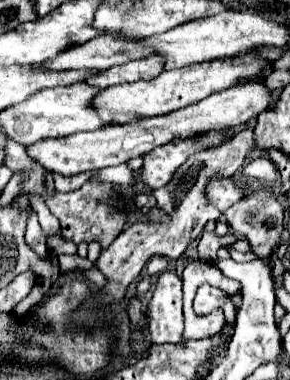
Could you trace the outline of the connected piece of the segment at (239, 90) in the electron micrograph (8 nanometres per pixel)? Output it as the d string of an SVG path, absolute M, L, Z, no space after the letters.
M246 83L246 85L238 85L238 87L212 93L194 105L188 105L184 109L178 109L166 115L158 115L158 117L150 117L150 119L142 119L142 121L134 121L126 125L114 125L114 127L110 125L110 127L86 131L86 133L74 133L74 135L60 137L60 139L42 139L26 147L26 153L46 171L70 177L70 175L78 175L78 173L92 171L92 169L122 165L174 139L188 139L188 137L202 135L206 131L220 131L220 129L242 125L258 117L262 111L266 111L272 101L274 97L264 87L264 83Z

